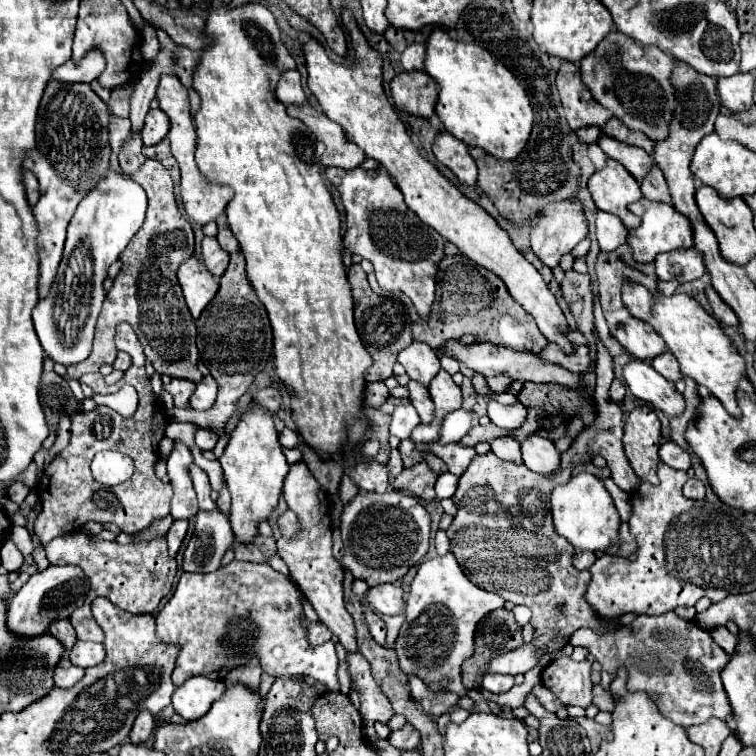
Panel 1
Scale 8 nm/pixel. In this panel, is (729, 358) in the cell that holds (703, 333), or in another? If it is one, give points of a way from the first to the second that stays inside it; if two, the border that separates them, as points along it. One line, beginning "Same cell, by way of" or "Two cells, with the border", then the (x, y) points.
Same cell, by way of (718, 345)

